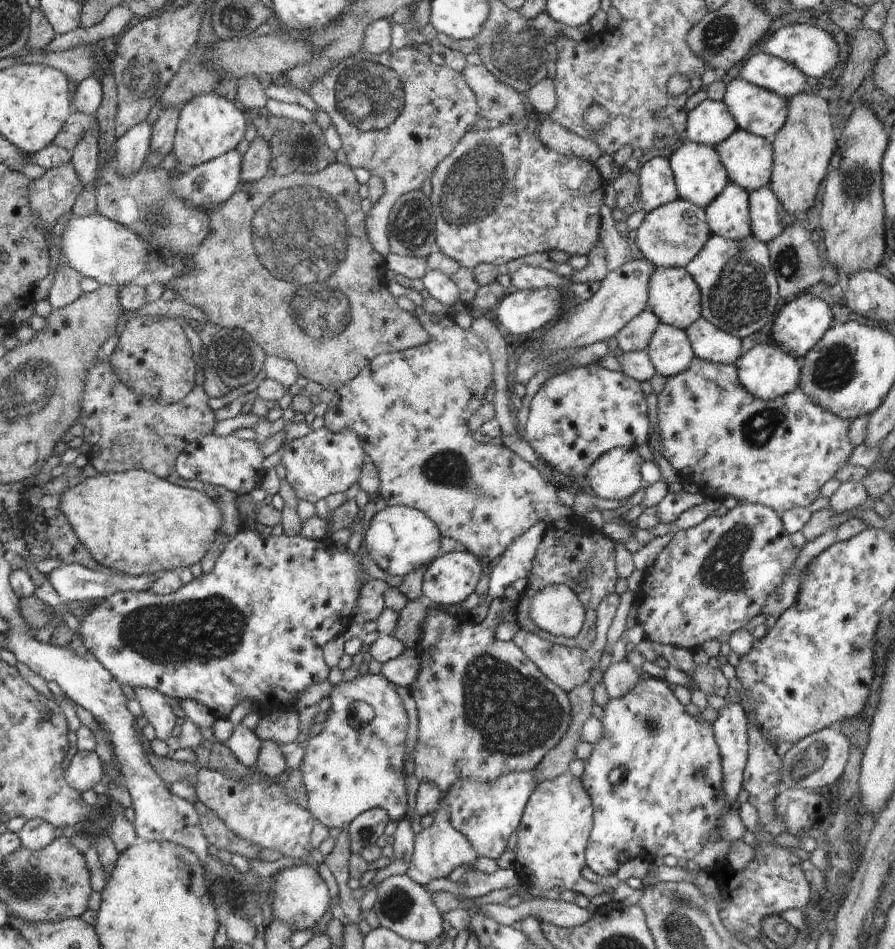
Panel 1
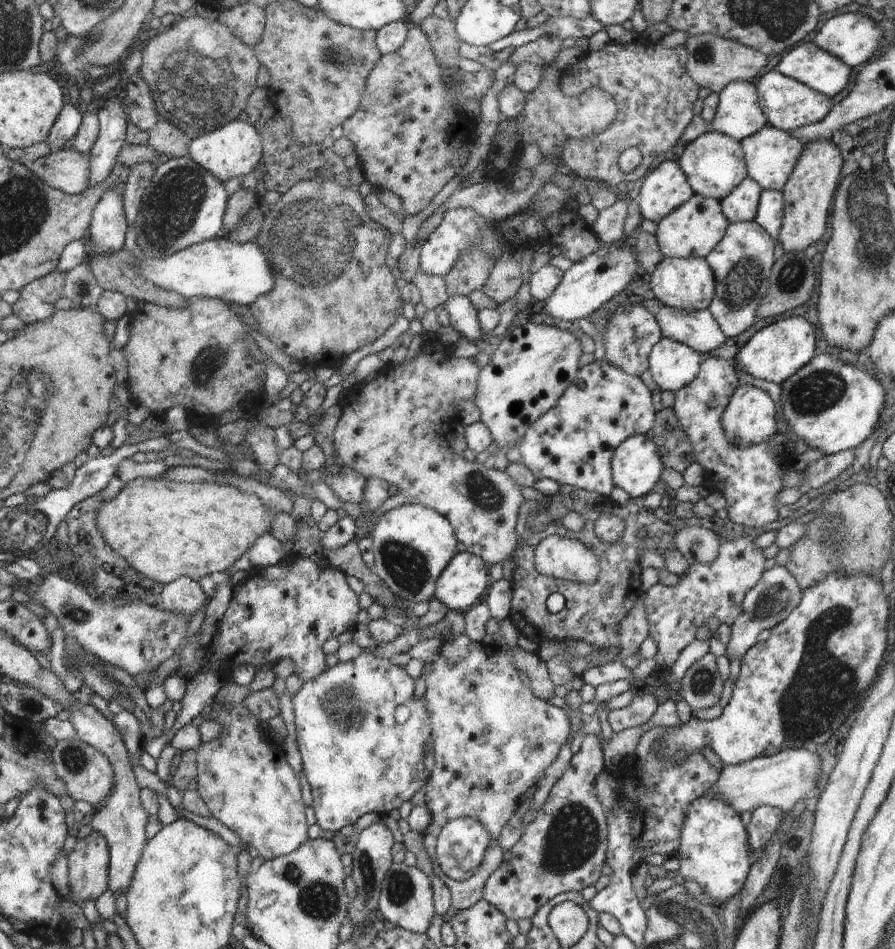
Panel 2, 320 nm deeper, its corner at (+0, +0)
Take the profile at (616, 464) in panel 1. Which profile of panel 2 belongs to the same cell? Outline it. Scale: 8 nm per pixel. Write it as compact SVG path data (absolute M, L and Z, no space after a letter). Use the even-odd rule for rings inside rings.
M647 434L629 436L611 460L613 483L638 502L660 488L664 467L656 444Z

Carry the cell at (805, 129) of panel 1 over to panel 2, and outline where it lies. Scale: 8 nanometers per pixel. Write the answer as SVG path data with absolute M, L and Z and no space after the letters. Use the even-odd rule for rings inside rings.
M820 139L804 145L790 178L786 181L783 191L784 216L776 238L786 253L800 252L816 246L818 240L826 232L828 212L832 206L834 193L840 183L843 158L838 147L826 139Z

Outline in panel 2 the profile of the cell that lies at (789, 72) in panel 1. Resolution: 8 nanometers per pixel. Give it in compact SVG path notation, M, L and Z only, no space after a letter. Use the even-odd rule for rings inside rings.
M814 42L785 52L774 69L829 97L840 94L850 82L851 66Z

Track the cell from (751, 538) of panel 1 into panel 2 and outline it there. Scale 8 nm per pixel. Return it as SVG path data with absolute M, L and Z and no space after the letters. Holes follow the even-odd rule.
M718 536L718 540L721 542L719 557L711 565L690 565L688 574L684 574L676 586L669 587L659 582L642 592L649 635L657 644L653 659L659 668L670 670L684 648L695 639L696 628L707 624L711 616L731 626L740 614L746 594L766 570L763 550L758 549L749 537L727 541Z

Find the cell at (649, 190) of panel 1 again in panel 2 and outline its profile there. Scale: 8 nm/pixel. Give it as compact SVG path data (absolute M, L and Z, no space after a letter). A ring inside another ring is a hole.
M674 160L661 162L645 177L640 188L639 209L643 218L656 224L695 195Z

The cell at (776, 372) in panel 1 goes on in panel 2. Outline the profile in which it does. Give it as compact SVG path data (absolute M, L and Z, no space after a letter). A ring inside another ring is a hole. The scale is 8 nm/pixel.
M753 385L738 386L731 394L729 403L720 417L720 424L726 434L726 438L737 447L766 443L777 433L776 421L778 419L777 404L762 389Z

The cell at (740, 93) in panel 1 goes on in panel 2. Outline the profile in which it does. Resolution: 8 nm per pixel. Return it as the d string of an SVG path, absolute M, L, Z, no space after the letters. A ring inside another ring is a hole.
M776 70L770 71L755 80L760 106L769 124L777 129L790 132L792 129L803 127L824 120L833 107L830 97L810 88L807 84L790 78Z

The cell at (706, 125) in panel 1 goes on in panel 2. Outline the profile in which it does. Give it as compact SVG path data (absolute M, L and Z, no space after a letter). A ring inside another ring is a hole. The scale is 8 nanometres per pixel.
M732 81L719 92L719 103L711 122L711 130L740 142L768 124L759 103L755 82Z

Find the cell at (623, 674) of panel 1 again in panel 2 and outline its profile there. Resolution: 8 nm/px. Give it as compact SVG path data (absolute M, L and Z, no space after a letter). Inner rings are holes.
M593 733L584 737L579 753L574 754L563 776L552 787L541 811L533 821L529 821L523 835L509 850L508 860L503 860L486 881L483 899L495 906L504 916L512 920L532 918L541 906L555 896L570 891L581 891L586 886L596 884L601 876L607 854L607 816L597 792L596 777L606 770L600 735Z

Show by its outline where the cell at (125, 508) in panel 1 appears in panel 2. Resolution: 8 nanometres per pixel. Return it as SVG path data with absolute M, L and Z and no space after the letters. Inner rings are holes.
M137 478L129 481L117 498L104 502L98 511L96 524L105 541L139 573L165 585L180 577L198 582L202 576L228 570L262 535L271 532L273 516L256 495L242 492L232 485Z

